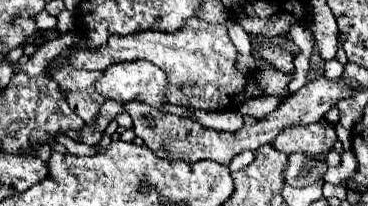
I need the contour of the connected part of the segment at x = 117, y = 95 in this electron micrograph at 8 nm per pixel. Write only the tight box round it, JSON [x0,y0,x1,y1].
[96,62,166,108]

